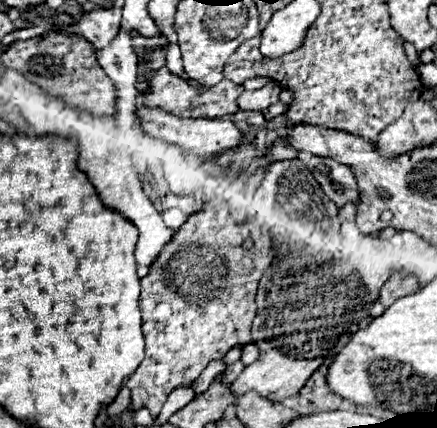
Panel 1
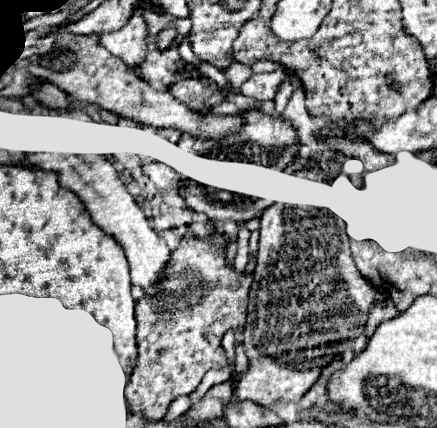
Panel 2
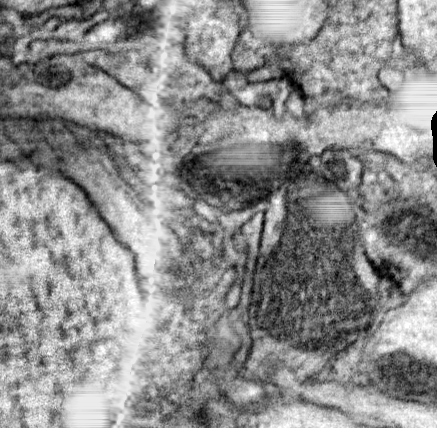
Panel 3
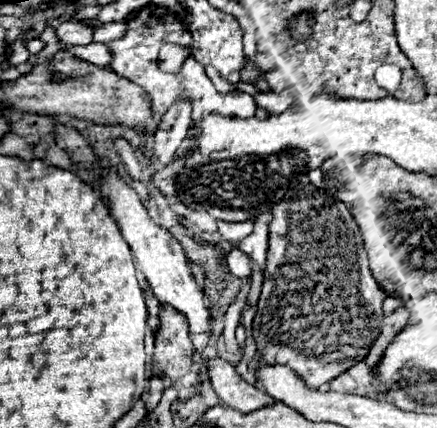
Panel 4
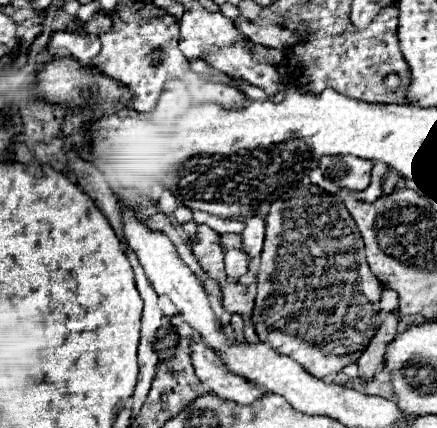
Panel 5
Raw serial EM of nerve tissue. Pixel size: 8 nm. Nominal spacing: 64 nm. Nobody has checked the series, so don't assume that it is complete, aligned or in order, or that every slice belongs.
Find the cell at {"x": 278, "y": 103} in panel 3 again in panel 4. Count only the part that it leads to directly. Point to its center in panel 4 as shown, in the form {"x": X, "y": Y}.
{"x": 277, "y": 104}

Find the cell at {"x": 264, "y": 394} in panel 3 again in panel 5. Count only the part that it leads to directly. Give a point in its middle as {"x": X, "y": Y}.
{"x": 213, "y": 372}

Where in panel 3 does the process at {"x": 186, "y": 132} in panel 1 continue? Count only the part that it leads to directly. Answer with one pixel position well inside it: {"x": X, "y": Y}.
{"x": 68, "y": 86}

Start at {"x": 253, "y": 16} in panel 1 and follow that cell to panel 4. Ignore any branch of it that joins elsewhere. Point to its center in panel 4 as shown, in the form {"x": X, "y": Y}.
{"x": 218, "y": 39}

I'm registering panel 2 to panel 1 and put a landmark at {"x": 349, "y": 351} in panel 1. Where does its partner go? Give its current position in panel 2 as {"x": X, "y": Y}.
{"x": 337, "y": 365}

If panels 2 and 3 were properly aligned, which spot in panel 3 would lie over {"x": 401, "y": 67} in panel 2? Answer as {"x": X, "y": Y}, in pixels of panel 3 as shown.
{"x": 400, "y": 69}

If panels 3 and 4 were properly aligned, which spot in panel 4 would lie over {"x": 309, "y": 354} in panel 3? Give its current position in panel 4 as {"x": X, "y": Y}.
{"x": 309, "y": 366}

